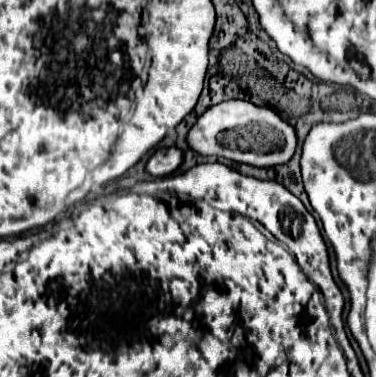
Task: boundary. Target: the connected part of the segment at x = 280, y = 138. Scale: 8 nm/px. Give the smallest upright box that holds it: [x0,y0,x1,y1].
[189,100,297,168]

